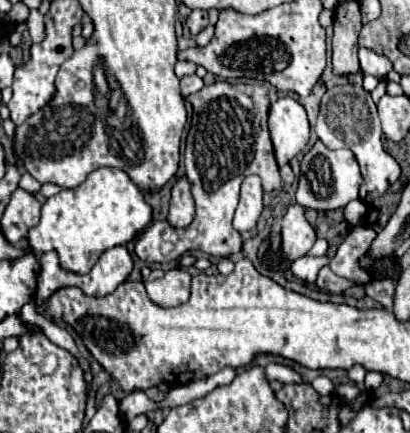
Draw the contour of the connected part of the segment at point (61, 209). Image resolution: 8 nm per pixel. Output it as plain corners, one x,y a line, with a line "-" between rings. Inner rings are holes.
100,167
90,173
82,185
62,189
58,195
46,199
40,223
28,231
26,241
38,255
56,251
64,271
86,275
106,249
126,245
150,221
152,209
146,205
144,195
130,177
120,169

